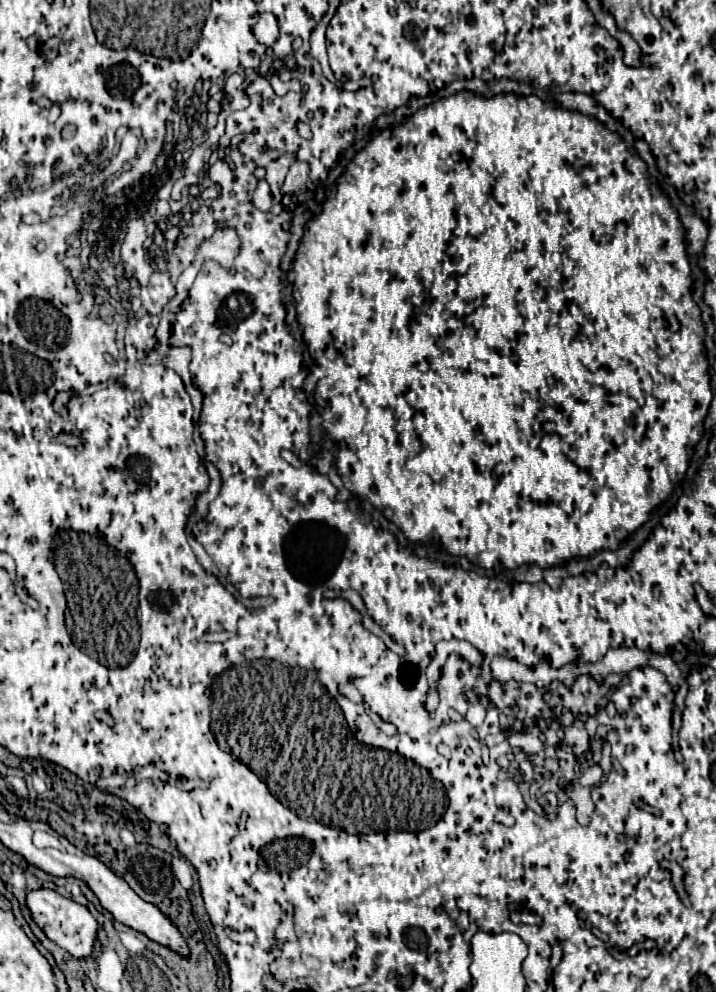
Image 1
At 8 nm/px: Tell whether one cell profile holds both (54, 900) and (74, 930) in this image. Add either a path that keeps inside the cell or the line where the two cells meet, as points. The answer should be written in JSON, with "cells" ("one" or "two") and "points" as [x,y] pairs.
{"cells":"one","points":[[74,918]]}

